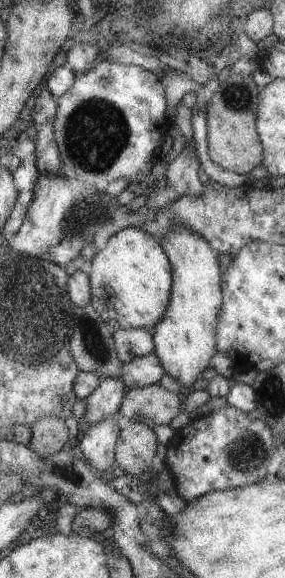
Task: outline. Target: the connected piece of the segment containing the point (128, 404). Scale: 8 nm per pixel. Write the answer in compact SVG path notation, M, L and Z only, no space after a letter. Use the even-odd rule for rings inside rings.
M159 383L132 388L122 401L119 416L142 419L154 426L170 424L180 410L179 392L168 391Z

